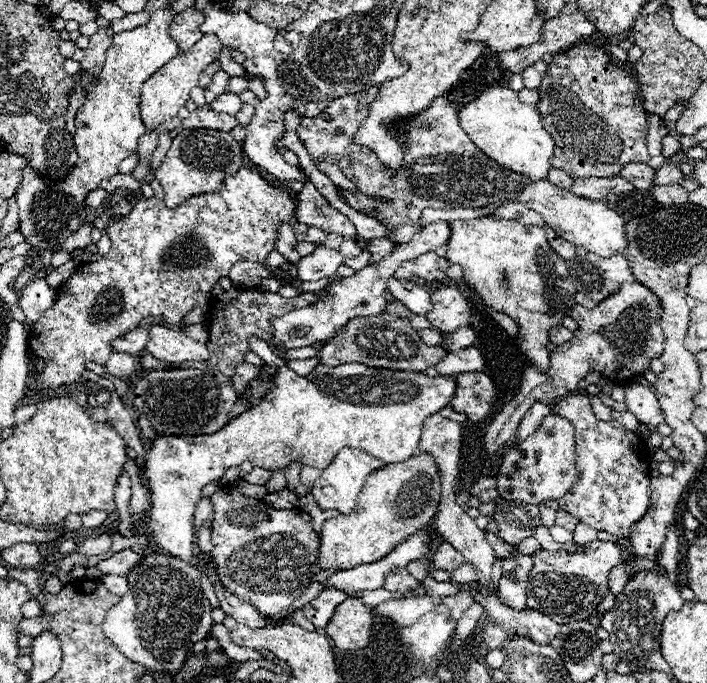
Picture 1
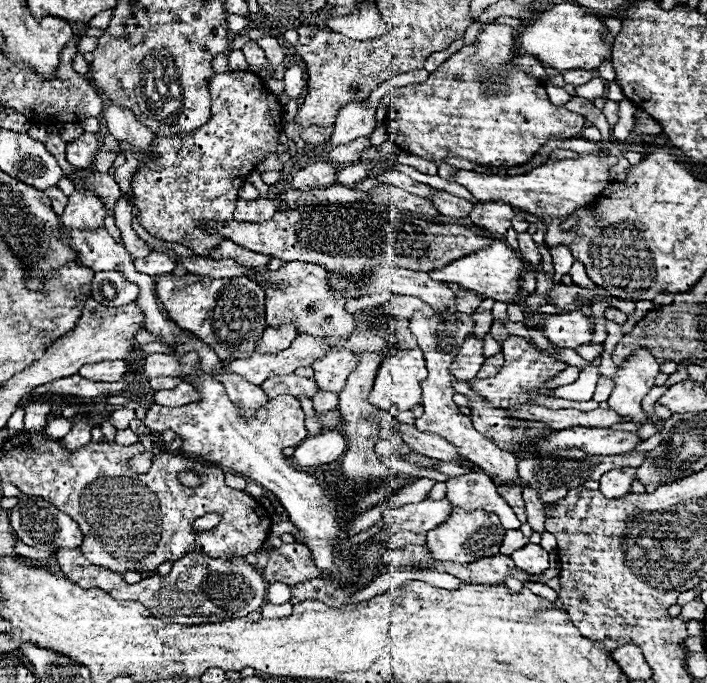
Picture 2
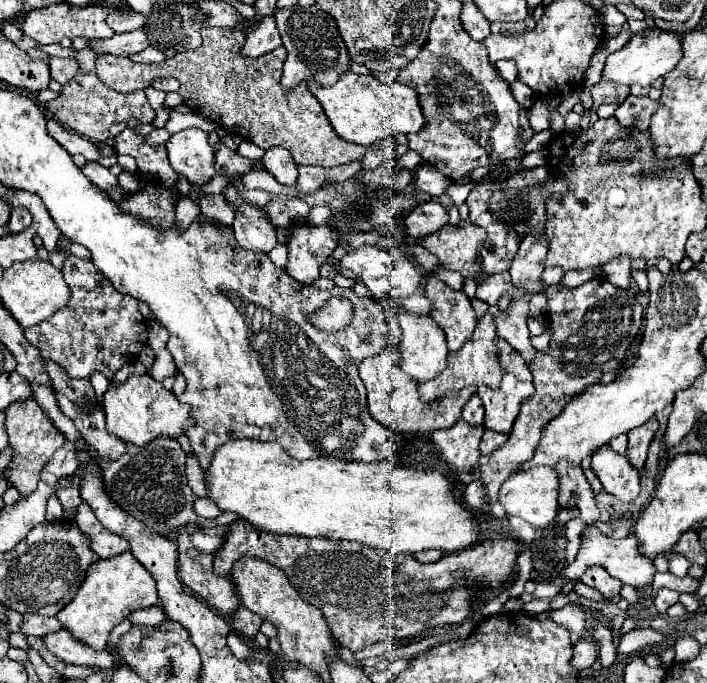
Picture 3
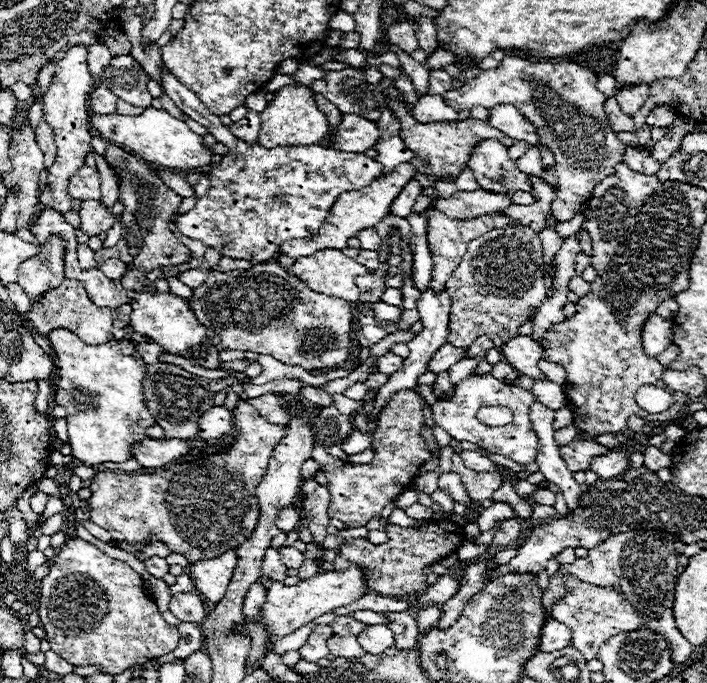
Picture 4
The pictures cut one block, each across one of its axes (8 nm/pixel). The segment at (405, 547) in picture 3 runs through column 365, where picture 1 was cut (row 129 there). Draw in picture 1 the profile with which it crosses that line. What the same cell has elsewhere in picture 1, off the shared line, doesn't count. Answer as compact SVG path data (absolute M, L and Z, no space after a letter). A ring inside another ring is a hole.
M504 86L486 88L476 100L459 111L458 117L462 130L482 152L486 152L486 156L504 168L510 168L512 172L530 176L530 180L546 178L546 172L550 170L550 158L554 154L554 140L542 128L542 118L536 106L520 102L514 90Z

